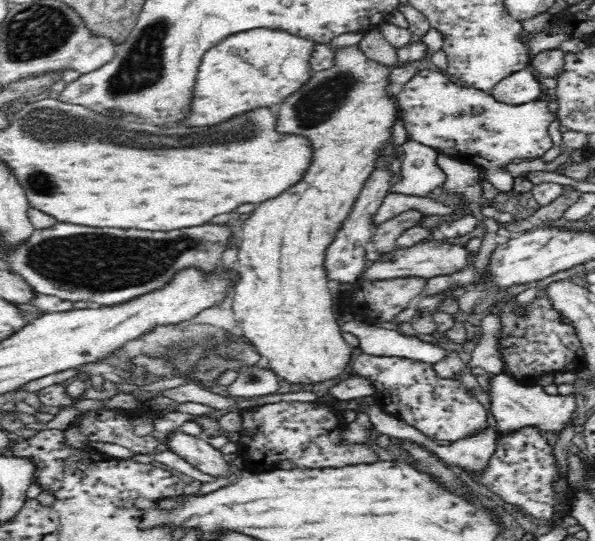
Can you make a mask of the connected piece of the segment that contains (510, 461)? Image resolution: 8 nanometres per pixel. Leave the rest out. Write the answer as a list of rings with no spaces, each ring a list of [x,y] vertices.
[[[532,426],[513,434],[498,433],[497,450],[489,462],[489,468],[485,468],[483,476],[473,478],[505,502],[517,506],[528,517],[551,521],[557,505],[559,512],[567,514],[570,501],[569,490],[561,496],[552,491],[551,479],[556,475],[552,445],[549,437]]]

